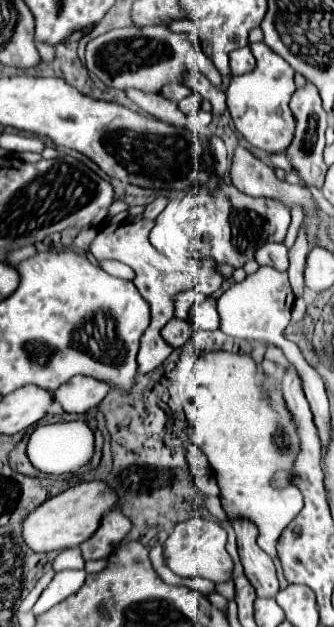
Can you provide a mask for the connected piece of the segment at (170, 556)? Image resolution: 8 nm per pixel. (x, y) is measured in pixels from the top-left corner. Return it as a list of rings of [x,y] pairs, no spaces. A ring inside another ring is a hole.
[[[190,517],[188,521],[182,521],[174,527],[172,535],[166,541],[164,557],[166,557],[168,567],[180,577],[200,575],[214,583],[220,583],[228,579],[230,569],[232,569],[232,559],[226,551],[226,531],[218,523],[206,521],[202,517]]]

